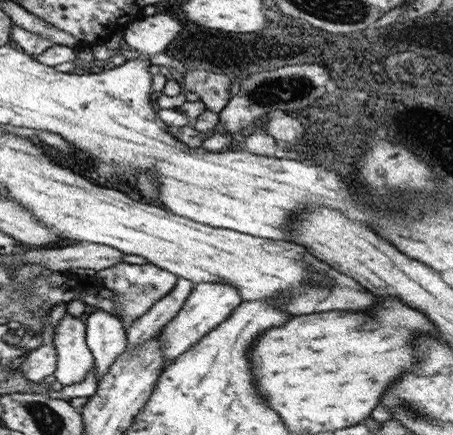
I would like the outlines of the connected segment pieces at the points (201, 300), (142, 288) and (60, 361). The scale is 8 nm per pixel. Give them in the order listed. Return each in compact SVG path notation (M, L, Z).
M197 283L181 305L180 311L159 330L160 349L165 360L177 358L186 348L192 347L206 332L221 324L231 310L242 301L239 291L233 285L223 283Z
M123 261L96 271L94 280L101 283L103 288L112 292L114 308L118 312L118 318L126 329L132 322L135 322L142 314L145 314L157 300L163 298L176 283L176 277L158 266L146 264L129 264Z
M65 313L55 327L52 342L57 362L51 379L62 386L81 382L94 364L85 342L85 324Z

